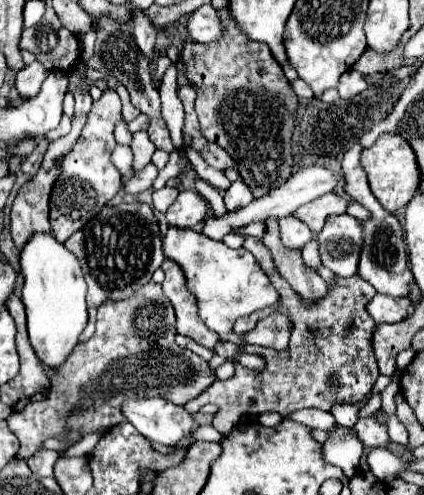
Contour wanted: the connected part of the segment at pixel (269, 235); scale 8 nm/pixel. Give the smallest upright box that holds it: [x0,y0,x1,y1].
[264,219,328,307]

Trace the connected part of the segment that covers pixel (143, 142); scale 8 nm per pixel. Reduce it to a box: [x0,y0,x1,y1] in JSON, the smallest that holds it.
[130,131,156,169]

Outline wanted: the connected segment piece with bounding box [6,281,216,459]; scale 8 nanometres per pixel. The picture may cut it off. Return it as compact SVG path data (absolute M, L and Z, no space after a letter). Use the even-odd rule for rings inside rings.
M150 281L148 285L142 285L132 297L122 301L104 301L98 307L98 319L96 319L96 333L86 343L78 343L74 351L70 353L68 361L58 367L50 369L44 365L52 389L50 395L40 403L30 403L24 407L22 413L12 413L6 421L10 431L20 439L20 451L18 457L32 457L38 449L42 449L42 441L56 435L68 435L72 431L82 431L82 435L110 429L116 423L124 421L120 405L124 399L130 399L134 395L138 397L164 397L176 405L184 405L190 399L198 397L206 387L210 387L216 379L214 371L208 367L208 363L192 353L190 349L182 349L174 341L174 307L164 297L164 291L158 283Z

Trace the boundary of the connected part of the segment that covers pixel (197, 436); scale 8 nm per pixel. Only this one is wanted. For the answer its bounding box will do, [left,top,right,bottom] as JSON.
[190,425,224,444]

